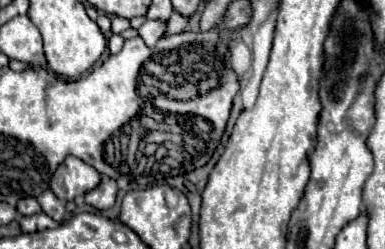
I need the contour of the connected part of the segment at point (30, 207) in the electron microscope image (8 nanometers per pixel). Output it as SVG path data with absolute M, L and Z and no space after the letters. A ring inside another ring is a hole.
M21 198L17 202L17 210L21 216L31 216L31 214L39 214L41 212L41 206L37 204L35 198Z

